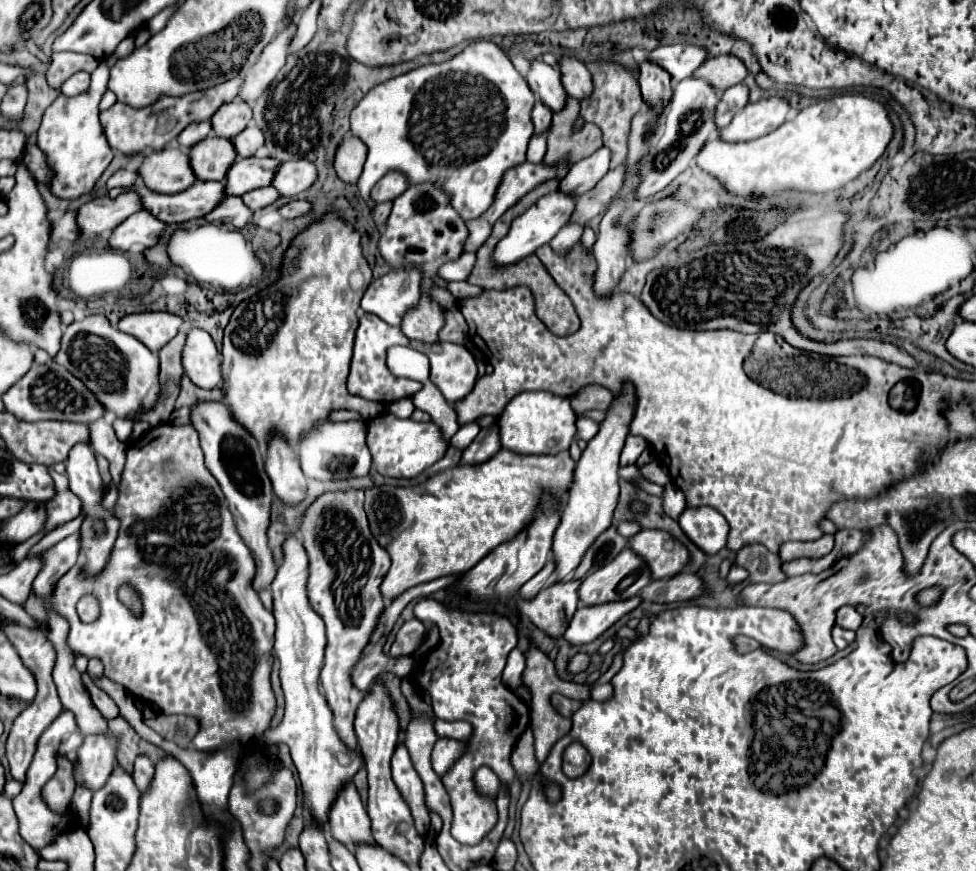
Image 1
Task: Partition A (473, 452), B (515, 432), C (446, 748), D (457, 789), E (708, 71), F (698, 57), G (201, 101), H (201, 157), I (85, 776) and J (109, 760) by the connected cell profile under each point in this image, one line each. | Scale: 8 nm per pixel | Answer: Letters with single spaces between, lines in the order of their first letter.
A
B
C
D
E
F
G
H
I J

